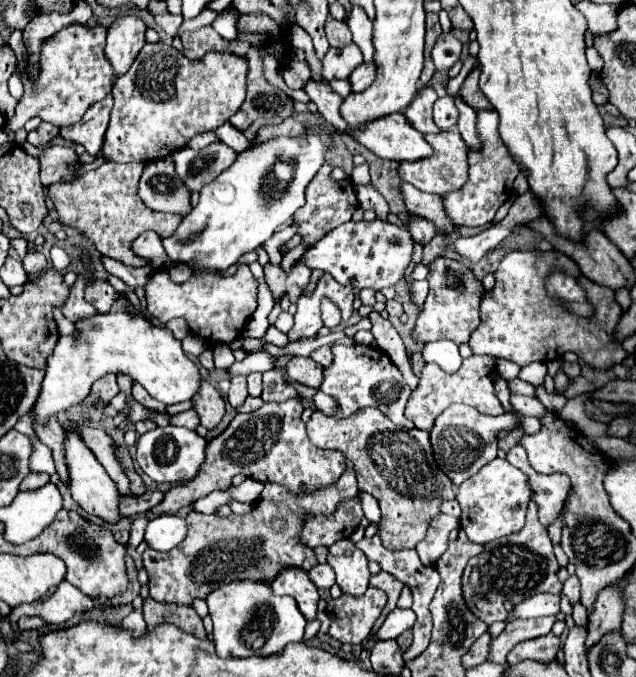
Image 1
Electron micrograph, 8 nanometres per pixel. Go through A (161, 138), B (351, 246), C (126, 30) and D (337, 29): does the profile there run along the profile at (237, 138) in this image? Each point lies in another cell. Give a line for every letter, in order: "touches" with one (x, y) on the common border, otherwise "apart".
A: touches (220, 125)
B: apart
C: apart
D: apart

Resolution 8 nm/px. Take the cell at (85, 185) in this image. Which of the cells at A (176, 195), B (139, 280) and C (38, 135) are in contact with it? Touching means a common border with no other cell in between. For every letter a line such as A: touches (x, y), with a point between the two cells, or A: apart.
A: touches (146, 204)
B: touches (124, 263)
C: apart

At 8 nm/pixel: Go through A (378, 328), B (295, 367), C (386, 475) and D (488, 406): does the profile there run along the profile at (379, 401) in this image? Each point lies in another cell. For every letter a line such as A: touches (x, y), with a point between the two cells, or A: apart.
A: touches (397, 367)
B: touches (322, 379)
C: touches (380, 412)
D: touches (404, 411)

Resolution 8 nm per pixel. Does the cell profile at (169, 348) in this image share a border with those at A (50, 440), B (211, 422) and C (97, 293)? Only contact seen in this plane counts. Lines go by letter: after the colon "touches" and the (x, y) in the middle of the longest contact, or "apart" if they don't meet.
A: touches (47, 422)
B: touches (197, 390)
C: touches (111, 306)

